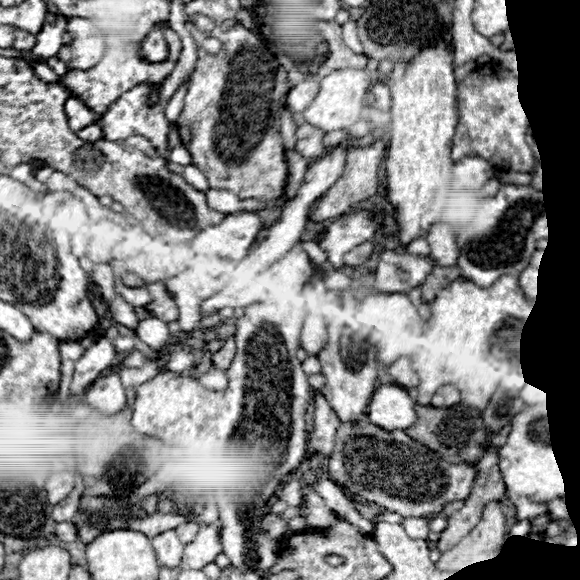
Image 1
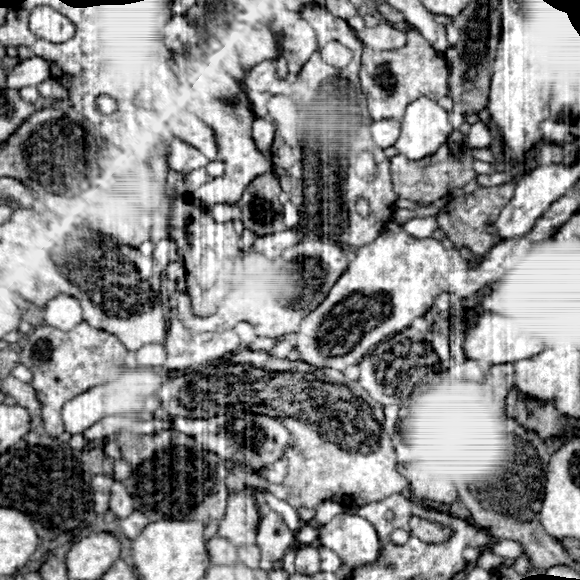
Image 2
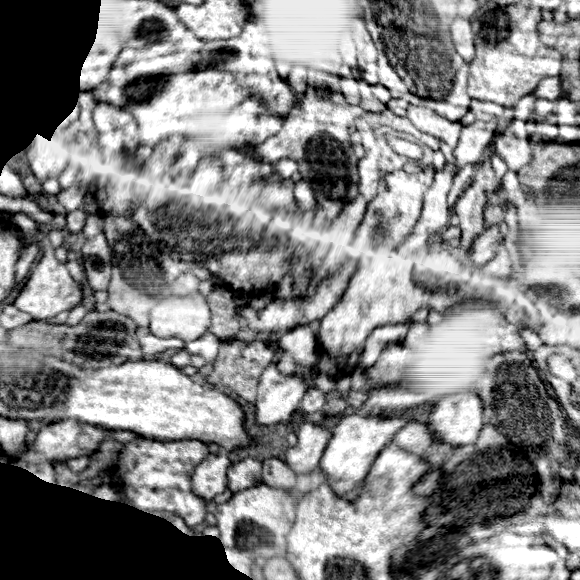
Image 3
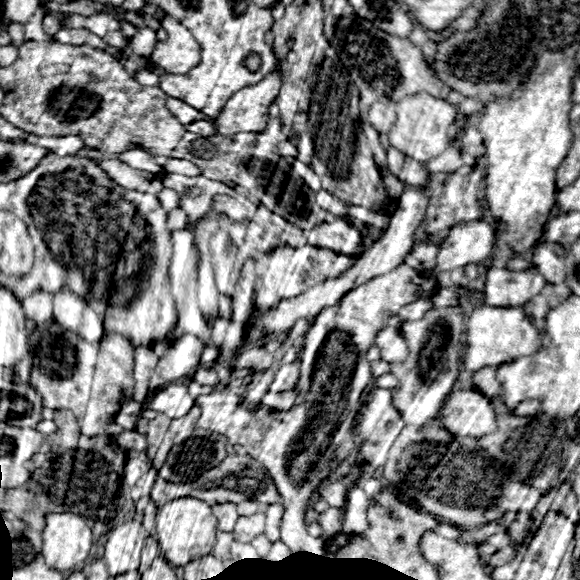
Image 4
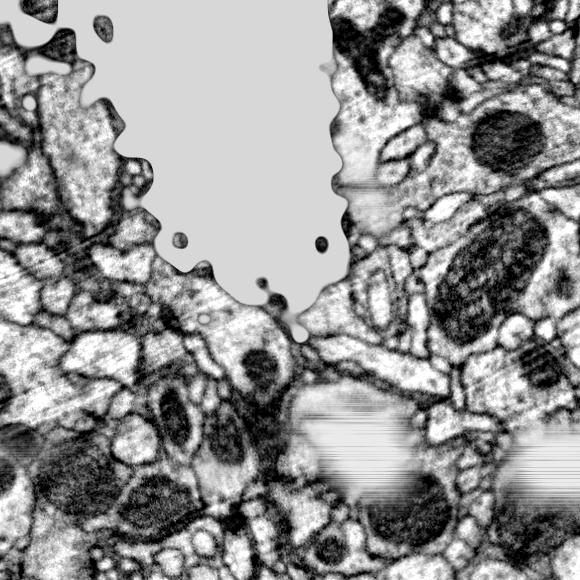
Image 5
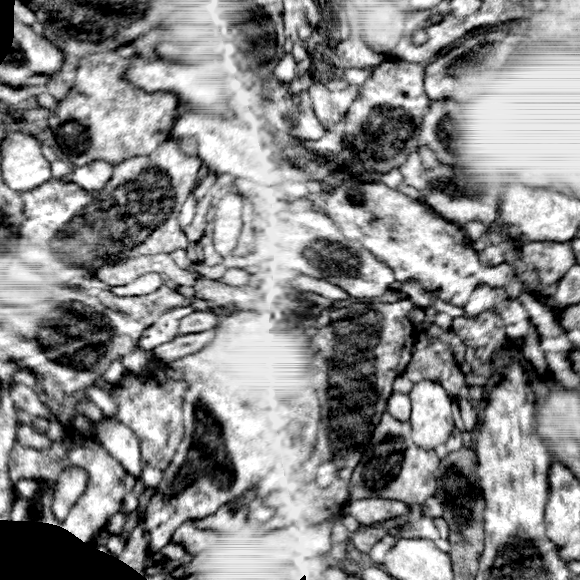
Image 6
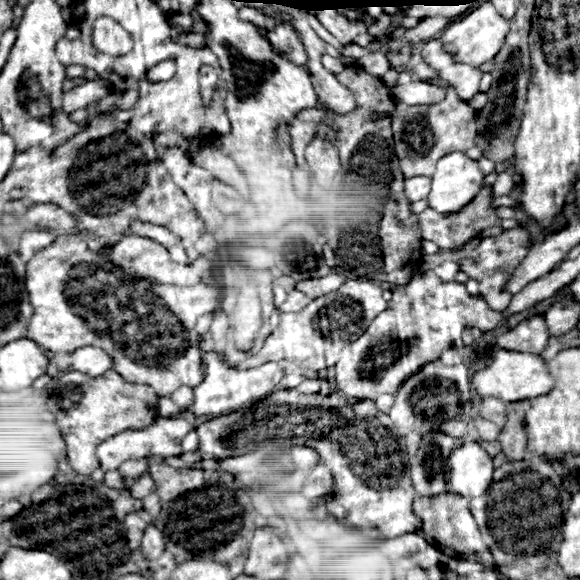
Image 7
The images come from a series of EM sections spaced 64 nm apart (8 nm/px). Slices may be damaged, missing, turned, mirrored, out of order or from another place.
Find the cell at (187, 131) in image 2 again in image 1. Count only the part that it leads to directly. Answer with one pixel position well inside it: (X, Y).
(80, 115)

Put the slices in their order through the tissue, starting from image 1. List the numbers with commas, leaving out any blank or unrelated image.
1, 4, 3, 5, 6, 7, 2

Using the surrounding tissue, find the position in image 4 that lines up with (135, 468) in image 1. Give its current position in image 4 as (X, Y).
(199, 456)

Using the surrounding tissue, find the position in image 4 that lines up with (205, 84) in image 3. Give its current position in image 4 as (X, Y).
(231, 60)

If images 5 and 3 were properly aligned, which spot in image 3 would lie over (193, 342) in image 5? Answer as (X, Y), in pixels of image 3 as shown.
(378, 343)

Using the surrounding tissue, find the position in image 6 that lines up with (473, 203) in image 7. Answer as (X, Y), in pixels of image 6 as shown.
(451, 399)

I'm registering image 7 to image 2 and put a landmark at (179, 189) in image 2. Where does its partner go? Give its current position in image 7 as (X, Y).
(217, 227)

